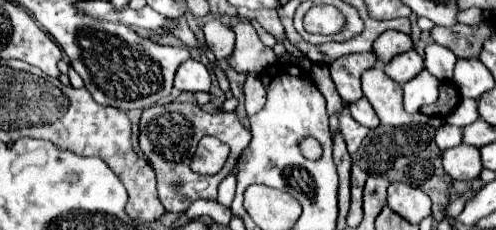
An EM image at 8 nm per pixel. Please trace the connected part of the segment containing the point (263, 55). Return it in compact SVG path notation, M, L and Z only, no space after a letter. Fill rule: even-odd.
M237 23L233 25L233 31L237 35L237 43L233 55L227 61L231 69L243 73L261 73L277 63L277 55L273 53L273 49L261 43L257 31L251 25Z

